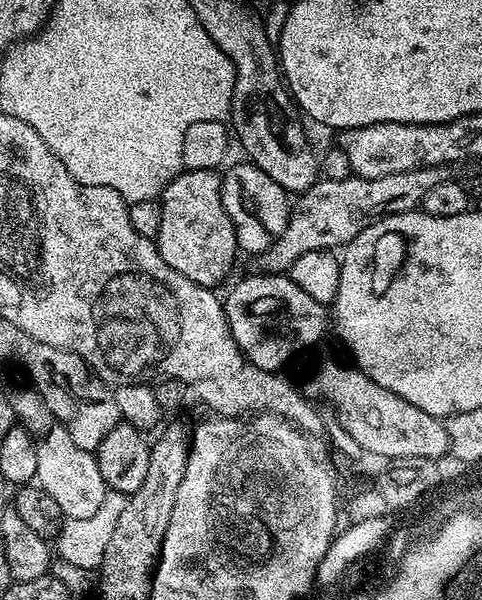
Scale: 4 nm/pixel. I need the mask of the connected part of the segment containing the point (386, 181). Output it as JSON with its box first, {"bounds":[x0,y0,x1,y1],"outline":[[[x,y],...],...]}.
{"bounds":[262,166,448,274],"outline":[[[424,166],[397,174],[385,174],[381,178],[361,178],[352,174],[341,182],[317,179],[314,185],[290,205],[285,230],[270,248],[262,253],[262,271],[267,274],[283,274],[301,258],[301,254],[313,250],[335,250],[346,246],[361,230],[365,230],[385,216],[402,212],[414,212],[429,194],[429,189],[448,179],[448,169],[443,166]]]}

